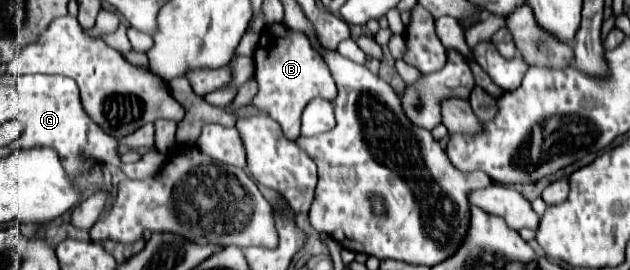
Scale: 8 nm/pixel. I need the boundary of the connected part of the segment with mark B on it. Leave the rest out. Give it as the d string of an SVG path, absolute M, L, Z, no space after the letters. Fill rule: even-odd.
M281 23L269 25L263 29L259 45L255 49L255 77L259 81L259 93L253 99L253 105L259 107L259 111L267 113L271 119L275 119L287 139L299 137L301 129L301 113L305 105L315 99L323 97L333 101L335 99L335 81L331 79L331 73L327 71L327 65L323 57L313 49L311 41L297 31L289 31Z

